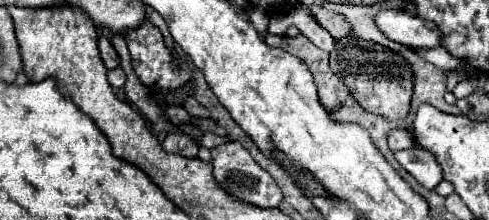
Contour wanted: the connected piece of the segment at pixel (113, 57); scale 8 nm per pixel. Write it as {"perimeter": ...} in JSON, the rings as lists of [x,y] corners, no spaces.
{"perimeter":[[[105,35],[99,37],[99,51],[101,51],[101,59],[103,59],[107,69],[117,69],[119,67],[119,55],[117,55],[115,47],[111,45],[109,37],[105,37]]]}

